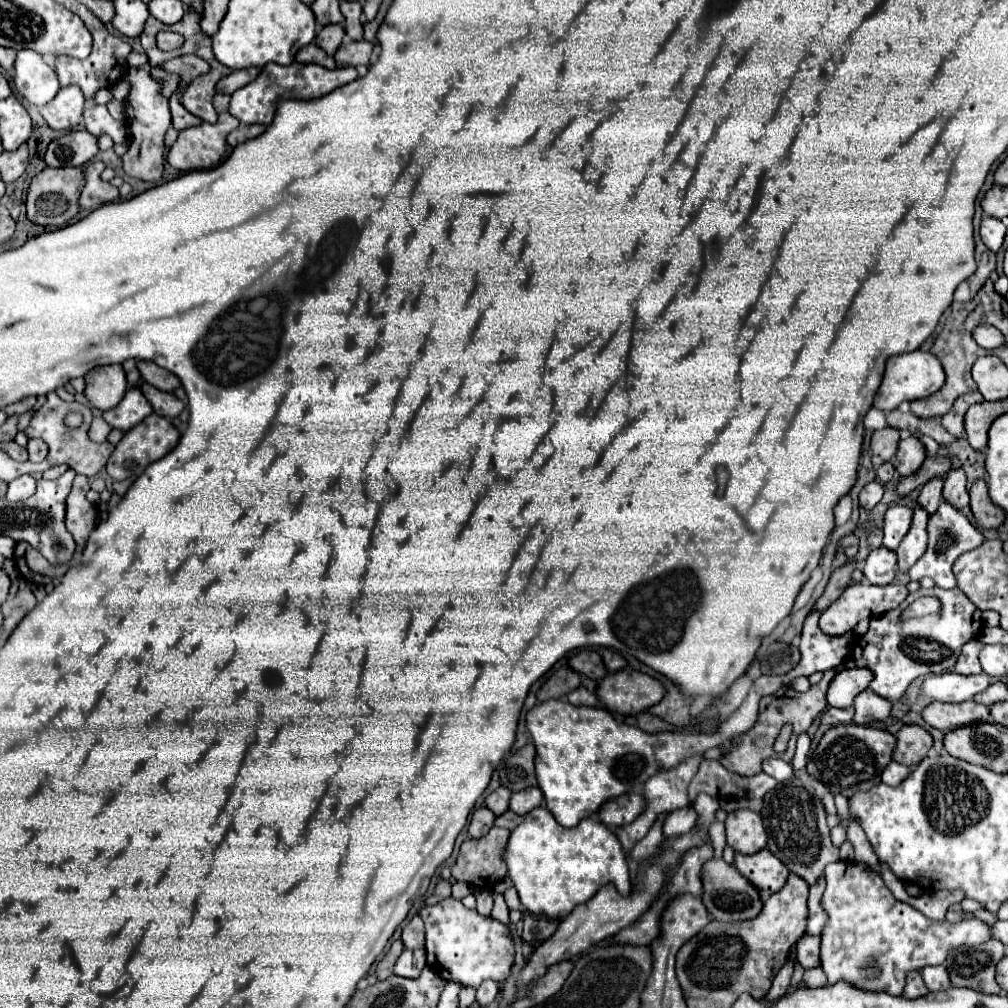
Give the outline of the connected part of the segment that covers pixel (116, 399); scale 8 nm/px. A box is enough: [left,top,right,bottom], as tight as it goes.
[86,365,126,411]

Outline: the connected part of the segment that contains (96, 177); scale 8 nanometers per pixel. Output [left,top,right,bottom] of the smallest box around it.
[80,161,118,209]

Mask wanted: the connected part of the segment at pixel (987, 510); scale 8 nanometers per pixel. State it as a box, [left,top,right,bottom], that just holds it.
[970,479,1004,529]

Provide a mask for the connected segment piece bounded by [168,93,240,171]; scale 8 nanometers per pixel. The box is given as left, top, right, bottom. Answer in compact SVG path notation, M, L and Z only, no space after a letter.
M216 95L214 97L214 109L218 113L218 121L216 123L202 123L198 127L190 127L178 133L176 143L168 149L168 163L178 169L178 171L194 171L194 169L212 169L220 163L224 151L226 151L226 135L236 129L240 125L240 121L236 121L230 113L228 113L228 103L230 97L228 95Z

